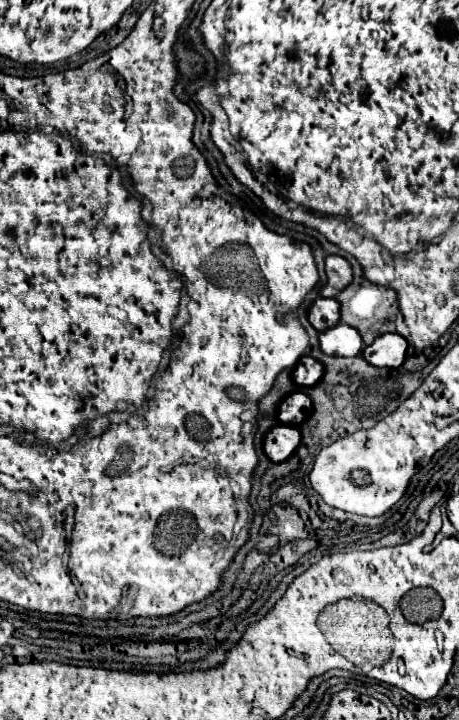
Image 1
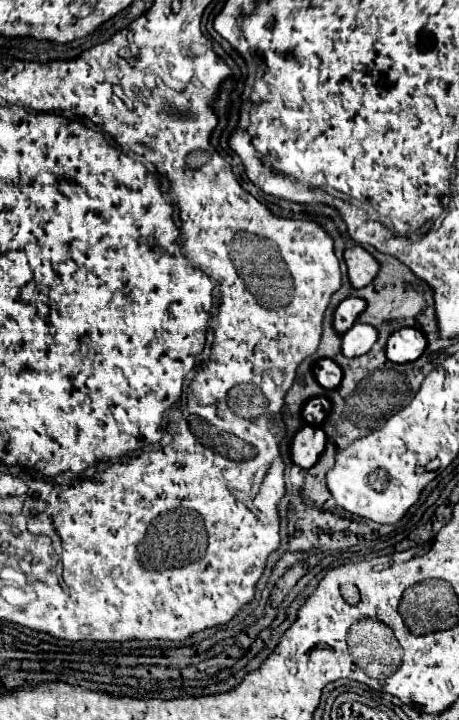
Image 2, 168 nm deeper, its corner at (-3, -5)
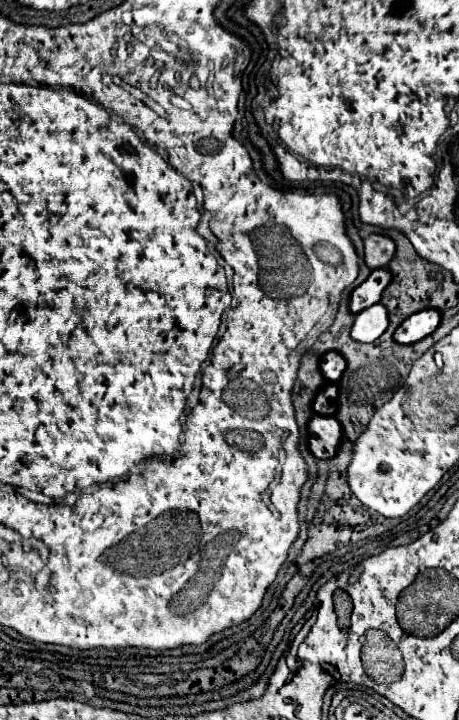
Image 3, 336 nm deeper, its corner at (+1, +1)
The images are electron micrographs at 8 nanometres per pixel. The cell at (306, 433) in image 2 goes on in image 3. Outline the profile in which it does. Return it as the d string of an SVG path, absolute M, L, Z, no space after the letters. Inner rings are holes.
M313 417L309 423L309 449L317 459L331 459L339 451L343 429L335 417Z

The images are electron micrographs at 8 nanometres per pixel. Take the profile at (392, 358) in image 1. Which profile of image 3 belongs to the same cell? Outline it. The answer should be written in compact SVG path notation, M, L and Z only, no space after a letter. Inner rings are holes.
M423 309L407 317L401 327L395 331L395 341L397 343L415 343L421 341L423 337L431 335L441 323L441 315L435 309Z

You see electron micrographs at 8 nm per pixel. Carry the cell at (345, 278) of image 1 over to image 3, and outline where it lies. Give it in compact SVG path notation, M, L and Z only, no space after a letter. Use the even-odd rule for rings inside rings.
M369 235L365 239L365 263L369 269L385 267L395 253L395 243L387 235Z

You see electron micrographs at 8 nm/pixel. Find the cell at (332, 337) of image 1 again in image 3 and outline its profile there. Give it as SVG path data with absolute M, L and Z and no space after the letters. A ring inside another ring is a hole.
M383 303L371 305L355 317L351 337L359 343L373 343L389 327L389 311Z

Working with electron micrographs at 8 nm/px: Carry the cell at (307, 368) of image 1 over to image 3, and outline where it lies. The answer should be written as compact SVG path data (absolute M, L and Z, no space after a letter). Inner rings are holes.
M329 351L321 357L321 371L327 381L337 381L345 371L345 367L347 367L347 361L339 351Z

